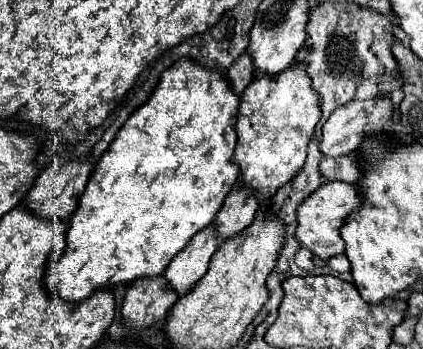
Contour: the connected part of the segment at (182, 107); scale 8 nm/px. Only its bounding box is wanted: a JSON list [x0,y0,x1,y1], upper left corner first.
[46,60,240,302]

